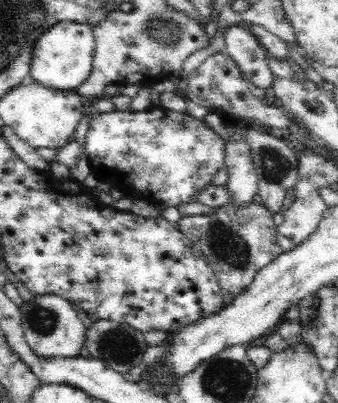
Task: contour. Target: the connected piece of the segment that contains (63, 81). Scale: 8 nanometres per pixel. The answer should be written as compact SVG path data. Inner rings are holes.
M61 22L42 35L33 50L29 80L59 92L75 92L91 75L96 50L95 26Z

